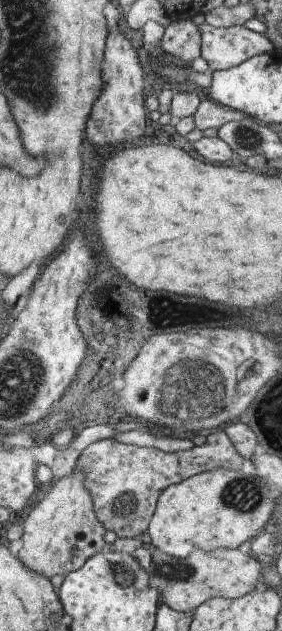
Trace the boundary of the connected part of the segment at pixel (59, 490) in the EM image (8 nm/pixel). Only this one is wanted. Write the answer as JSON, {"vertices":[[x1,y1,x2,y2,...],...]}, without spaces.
{"vertices":[[74,464,68,475,50,485,51,488,48,492,43,489,39,490,40,501,30,503,32,508,28,508,22,514,22,535,20,549,17,553,18,560,26,566,26,570,44,574,48,579,52,578,54,574,66,575,68,572,78,570,90,556,106,549,103,539,106,530,95,517,90,495,83,487,83,471,76,469]]}

